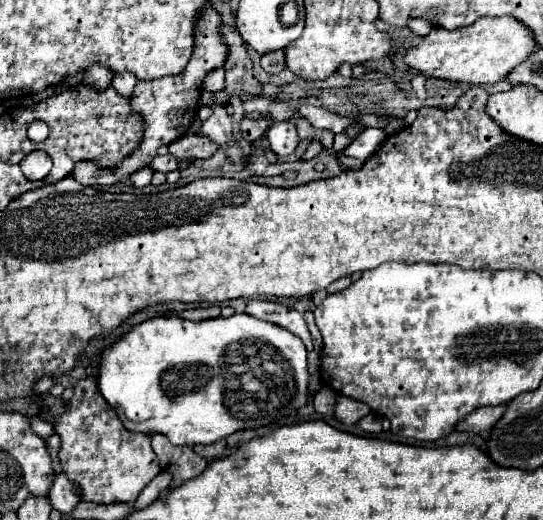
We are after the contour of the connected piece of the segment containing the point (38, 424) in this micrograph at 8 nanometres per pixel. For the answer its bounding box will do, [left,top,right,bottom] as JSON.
[31,416,53,438]

